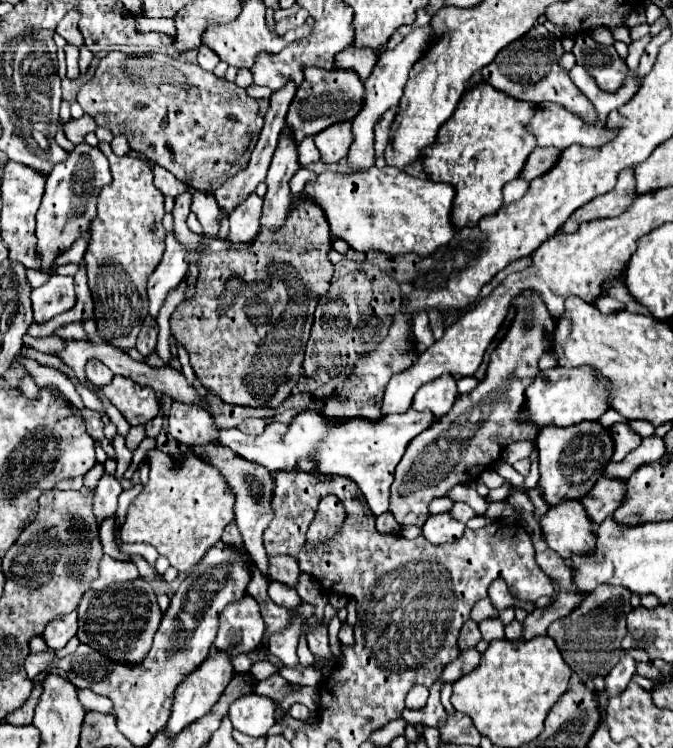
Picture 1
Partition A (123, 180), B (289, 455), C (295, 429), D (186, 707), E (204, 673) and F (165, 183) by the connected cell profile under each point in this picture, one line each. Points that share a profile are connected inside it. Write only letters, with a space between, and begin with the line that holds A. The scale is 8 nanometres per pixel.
A
B C
D E
F

